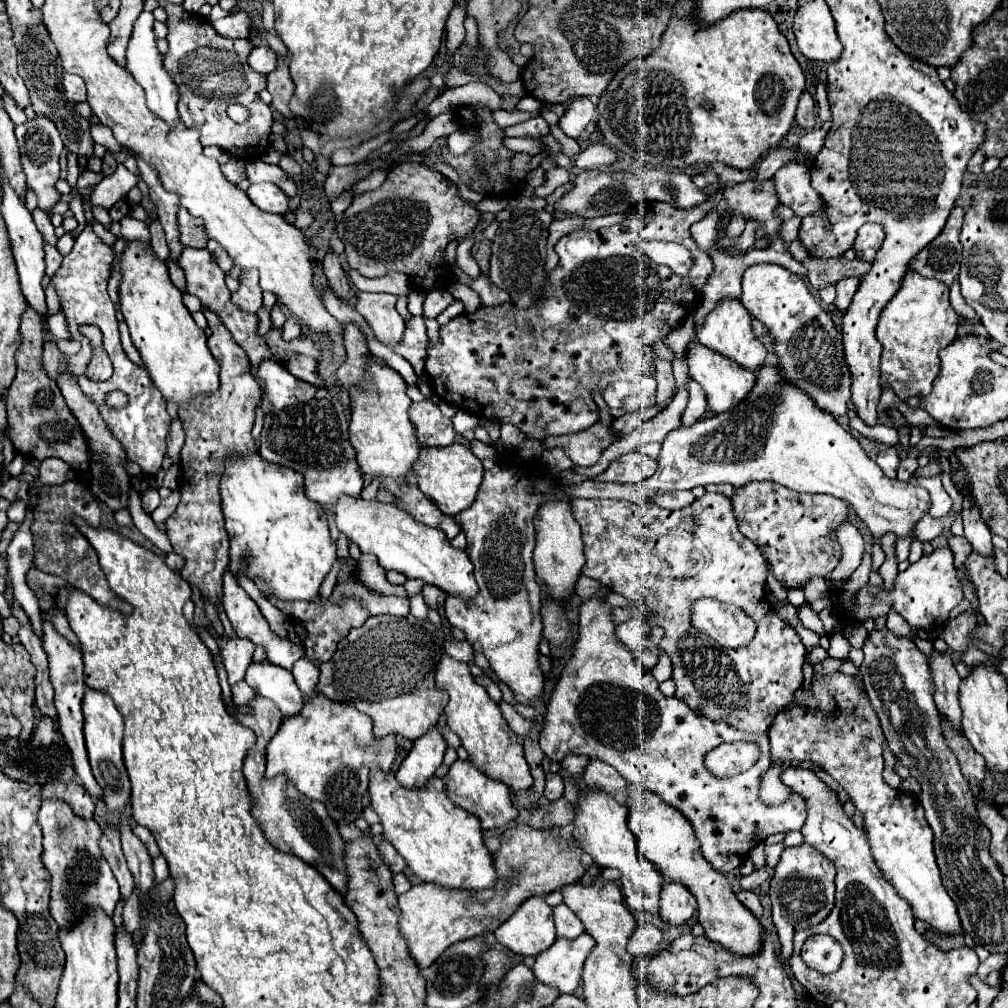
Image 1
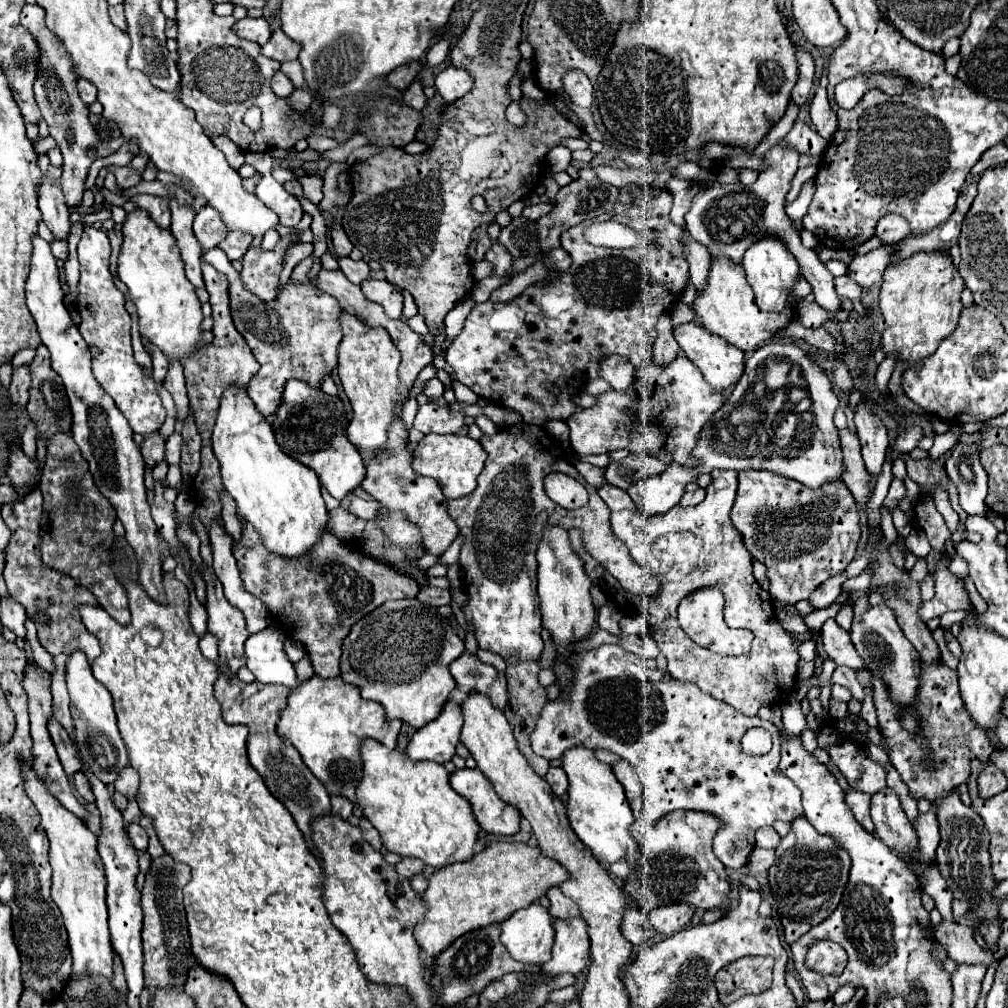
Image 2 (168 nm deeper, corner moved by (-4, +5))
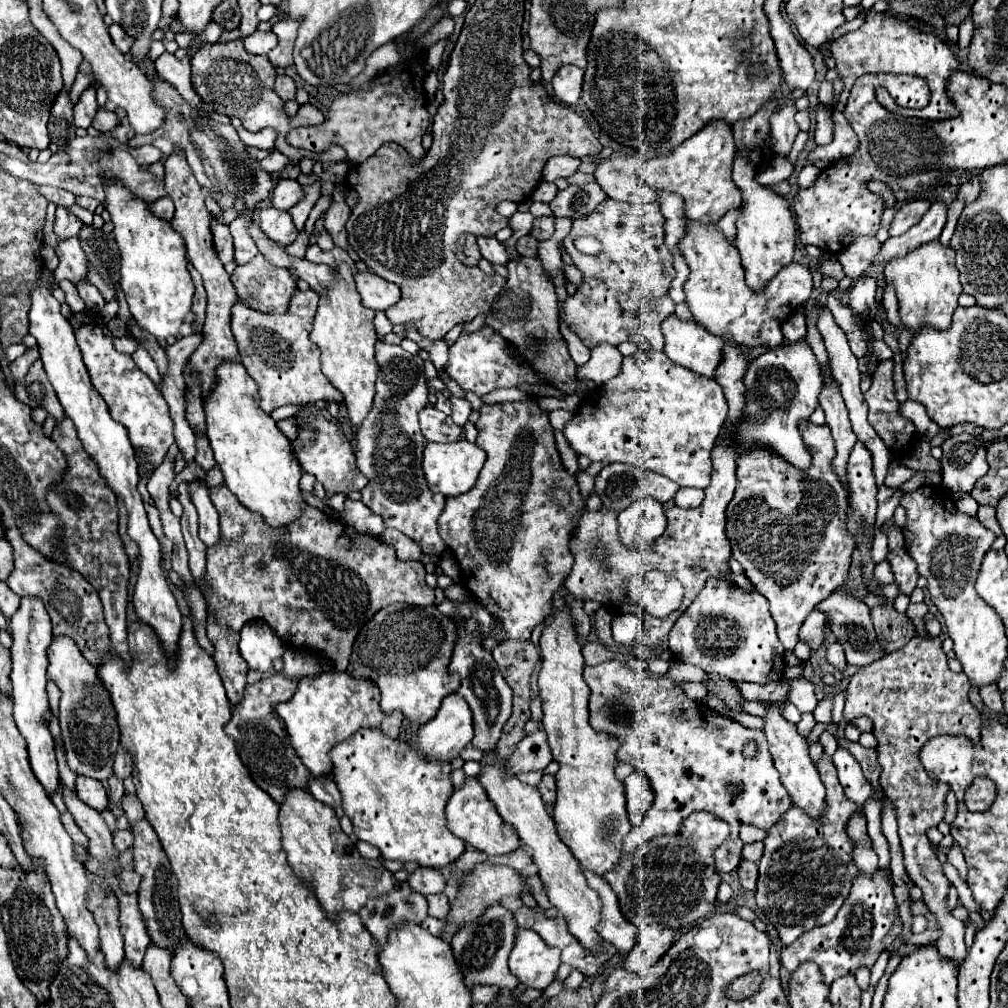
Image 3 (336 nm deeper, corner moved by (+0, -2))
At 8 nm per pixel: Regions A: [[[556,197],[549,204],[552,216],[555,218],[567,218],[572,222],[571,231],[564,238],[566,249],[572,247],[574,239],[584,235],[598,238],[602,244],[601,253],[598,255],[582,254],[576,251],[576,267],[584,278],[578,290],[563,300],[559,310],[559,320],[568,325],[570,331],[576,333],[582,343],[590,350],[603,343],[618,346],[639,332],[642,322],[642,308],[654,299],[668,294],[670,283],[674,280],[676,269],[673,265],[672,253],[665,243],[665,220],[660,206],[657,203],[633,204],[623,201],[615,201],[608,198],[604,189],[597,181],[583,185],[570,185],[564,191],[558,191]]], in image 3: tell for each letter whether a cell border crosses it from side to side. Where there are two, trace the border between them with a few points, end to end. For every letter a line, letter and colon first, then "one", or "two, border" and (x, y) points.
A: two, border (607, 198), (592, 212), (573, 221)

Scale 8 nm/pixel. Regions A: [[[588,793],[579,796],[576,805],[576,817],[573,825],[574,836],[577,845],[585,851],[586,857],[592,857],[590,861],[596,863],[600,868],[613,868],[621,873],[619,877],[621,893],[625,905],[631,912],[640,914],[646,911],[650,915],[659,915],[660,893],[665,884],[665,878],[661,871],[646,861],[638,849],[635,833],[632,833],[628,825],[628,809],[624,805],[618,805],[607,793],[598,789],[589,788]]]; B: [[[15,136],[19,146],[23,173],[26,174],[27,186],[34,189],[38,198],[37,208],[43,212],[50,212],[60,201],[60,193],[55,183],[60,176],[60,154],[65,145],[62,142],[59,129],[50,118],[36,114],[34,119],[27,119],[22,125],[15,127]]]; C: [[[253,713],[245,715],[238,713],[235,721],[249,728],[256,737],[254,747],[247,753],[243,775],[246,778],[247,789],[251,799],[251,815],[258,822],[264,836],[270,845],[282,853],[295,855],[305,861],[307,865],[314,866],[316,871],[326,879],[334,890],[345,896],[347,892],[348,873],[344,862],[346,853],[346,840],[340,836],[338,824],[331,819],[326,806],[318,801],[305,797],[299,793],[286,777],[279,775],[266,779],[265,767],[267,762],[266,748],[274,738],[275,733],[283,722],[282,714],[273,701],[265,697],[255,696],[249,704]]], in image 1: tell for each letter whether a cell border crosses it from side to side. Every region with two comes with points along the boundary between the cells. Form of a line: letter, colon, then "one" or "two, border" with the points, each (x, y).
A: one
B: one
C: one

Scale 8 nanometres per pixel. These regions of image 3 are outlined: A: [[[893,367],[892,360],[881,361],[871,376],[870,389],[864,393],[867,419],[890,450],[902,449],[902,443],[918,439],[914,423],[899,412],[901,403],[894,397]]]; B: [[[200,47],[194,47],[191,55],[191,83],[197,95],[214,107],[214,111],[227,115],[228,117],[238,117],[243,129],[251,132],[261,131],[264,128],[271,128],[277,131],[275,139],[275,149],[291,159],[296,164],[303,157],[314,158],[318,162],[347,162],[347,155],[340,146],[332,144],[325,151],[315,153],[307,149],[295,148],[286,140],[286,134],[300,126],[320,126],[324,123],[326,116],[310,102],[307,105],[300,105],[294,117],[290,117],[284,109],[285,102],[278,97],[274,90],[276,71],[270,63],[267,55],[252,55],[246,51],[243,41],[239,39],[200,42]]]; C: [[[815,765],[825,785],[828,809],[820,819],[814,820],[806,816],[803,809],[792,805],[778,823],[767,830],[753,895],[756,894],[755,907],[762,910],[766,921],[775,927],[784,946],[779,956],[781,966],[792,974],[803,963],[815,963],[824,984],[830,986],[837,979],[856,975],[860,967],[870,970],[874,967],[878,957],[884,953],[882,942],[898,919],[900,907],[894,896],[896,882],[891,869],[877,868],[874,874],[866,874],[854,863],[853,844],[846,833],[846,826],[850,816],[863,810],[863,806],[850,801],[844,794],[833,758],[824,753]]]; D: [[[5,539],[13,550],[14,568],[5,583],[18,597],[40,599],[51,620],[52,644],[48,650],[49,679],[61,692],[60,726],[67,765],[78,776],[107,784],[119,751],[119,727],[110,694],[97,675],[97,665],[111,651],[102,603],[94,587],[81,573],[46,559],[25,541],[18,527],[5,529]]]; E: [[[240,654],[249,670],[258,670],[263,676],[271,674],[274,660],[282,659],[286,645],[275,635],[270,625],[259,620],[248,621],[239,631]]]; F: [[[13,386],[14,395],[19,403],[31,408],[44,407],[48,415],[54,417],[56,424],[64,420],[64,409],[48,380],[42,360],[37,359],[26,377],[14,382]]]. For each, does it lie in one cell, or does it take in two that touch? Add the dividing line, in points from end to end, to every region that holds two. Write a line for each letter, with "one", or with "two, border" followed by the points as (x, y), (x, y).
A: one
B: one
C: two, border (858, 869), (851, 882), (849, 893), (832, 920), (823, 925), (814, 926), (784, 947)
D: two, border (53, 636), (61, 634), (68, 636), (75, 643), (82, 656), (96, 666)
E: one
F: one

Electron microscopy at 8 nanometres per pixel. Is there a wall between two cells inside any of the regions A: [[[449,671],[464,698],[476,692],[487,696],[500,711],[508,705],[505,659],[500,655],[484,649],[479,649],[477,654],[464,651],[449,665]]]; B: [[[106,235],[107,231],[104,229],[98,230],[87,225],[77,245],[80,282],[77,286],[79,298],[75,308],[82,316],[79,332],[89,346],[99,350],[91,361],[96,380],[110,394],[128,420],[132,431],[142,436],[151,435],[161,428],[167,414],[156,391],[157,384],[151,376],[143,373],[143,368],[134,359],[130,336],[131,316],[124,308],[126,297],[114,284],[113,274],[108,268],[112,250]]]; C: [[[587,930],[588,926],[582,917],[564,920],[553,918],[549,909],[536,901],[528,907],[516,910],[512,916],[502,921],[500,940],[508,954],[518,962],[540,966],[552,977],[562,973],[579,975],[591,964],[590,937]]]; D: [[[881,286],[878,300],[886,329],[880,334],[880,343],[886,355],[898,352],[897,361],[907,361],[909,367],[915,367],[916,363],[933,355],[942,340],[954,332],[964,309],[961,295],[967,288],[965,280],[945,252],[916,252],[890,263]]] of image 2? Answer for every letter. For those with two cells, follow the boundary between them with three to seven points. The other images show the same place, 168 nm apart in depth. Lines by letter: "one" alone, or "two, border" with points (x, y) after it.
A: two, border (477, 654), (481, 661), (489, 663), (499, 671), (504, 672)
B: one
C: two, border (553, 918), (551, 955), (541, 967)
D: one

